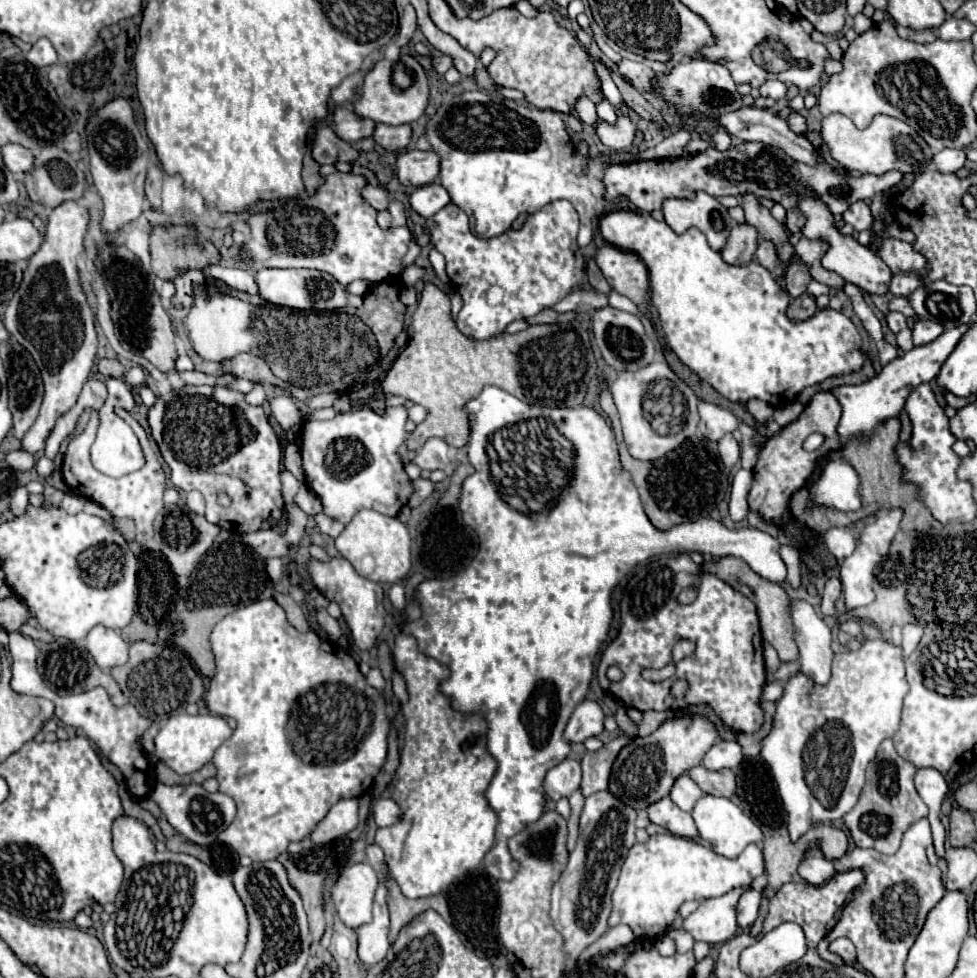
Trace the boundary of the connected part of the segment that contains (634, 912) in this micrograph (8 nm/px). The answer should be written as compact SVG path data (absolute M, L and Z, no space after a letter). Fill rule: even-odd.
M651 835L645 843L635 843L621 867L619 883L611 897L611 915L607 925L615 927L625 923L633 929L635 937L659 939L663 937L675 917L679 907L691 899L721 897L731 889L749 887L755 877L763 875L763 853L761 847L751 843L737 859L723 859L693 839L683 839L675 835Z

